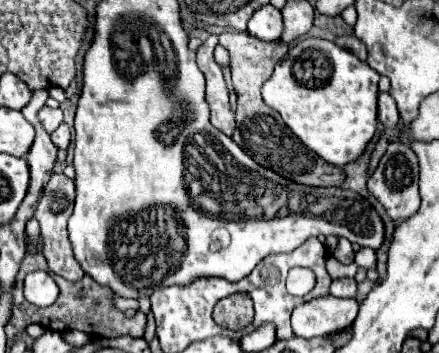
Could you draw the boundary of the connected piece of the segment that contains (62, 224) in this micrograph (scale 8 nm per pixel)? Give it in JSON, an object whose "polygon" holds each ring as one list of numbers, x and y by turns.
{"polygon":[[52,174,52,178,46,184,44,194,38,202,36,214,34,214,34,218,40,222,40,230,42,230,42,244,44,244,42,254,48,262,48,268,54,274,58,274,70,282,80,282,84,276,84,270,76,264,76,258,72,254,72,246,68,240,68,232,66,232,66,222,72,214,72,208,74,208,74,180,64,174]]}

